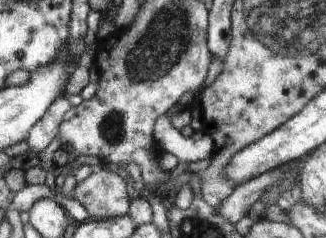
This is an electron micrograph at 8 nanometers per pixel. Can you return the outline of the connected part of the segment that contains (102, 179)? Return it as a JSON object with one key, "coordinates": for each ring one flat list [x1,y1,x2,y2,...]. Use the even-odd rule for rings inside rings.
{"coordinates":[[97,168,74,188,73,199,89,213,90,220,108,220,129,214,130,202,124,178,112,170]]}

